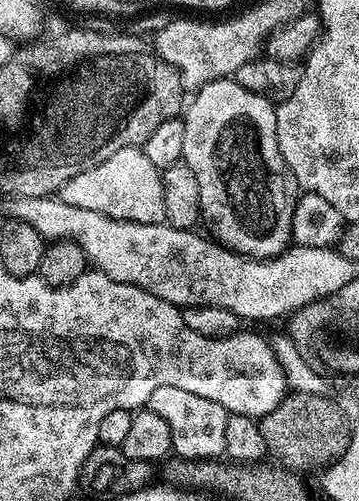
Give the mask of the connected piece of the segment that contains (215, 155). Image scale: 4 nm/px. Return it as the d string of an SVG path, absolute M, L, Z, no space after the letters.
M234 79L209 81L207 85L199 86L197 93L200 94L193 101L191 98L190 104L182 117L184 130L186 131L182 161L183 164L191 167L198 179L203 220L212 224L213 234L211 233L211 236L219 244L223 245L225 249L230 249L234 253L243 253L245 257L259 257L261 259L277 257L279 253L283 253L285 249L289 248L290 242L293 240L292 224L294 223L298 200L298 186L296 184L296 176L288 169L288 165L284 162L284 157L280 154L280 144L276 134L276 105L260 93L255 93L246 87L242 87Z

